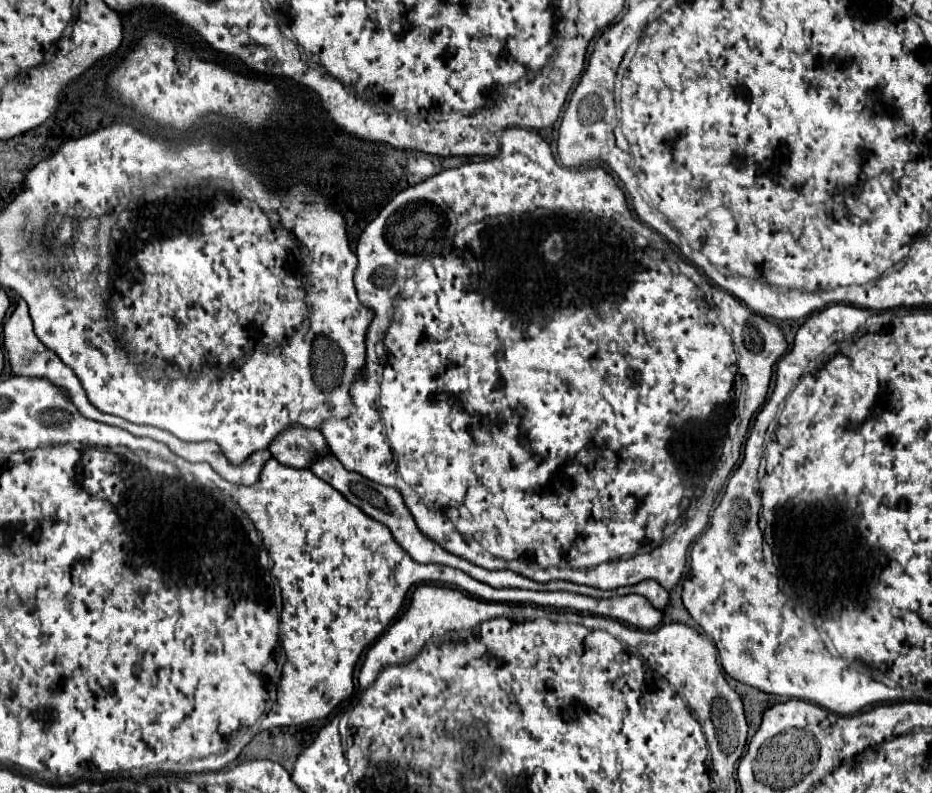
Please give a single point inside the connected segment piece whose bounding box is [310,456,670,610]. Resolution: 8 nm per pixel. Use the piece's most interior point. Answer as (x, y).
(383, 503)

